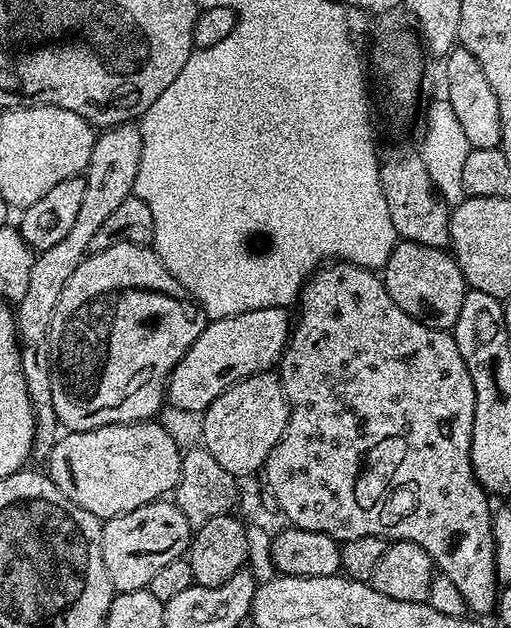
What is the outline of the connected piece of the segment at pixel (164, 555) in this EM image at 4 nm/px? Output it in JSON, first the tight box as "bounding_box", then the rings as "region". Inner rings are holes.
{"bounding_box":[101,499,193,593],"region":[[[171,499],[150,501],[125,515],[103,521],[101,551],[115,593],[128,593],[150,586],[153,575],[168,563],[180,560],[188,552],[193,526]]]}

